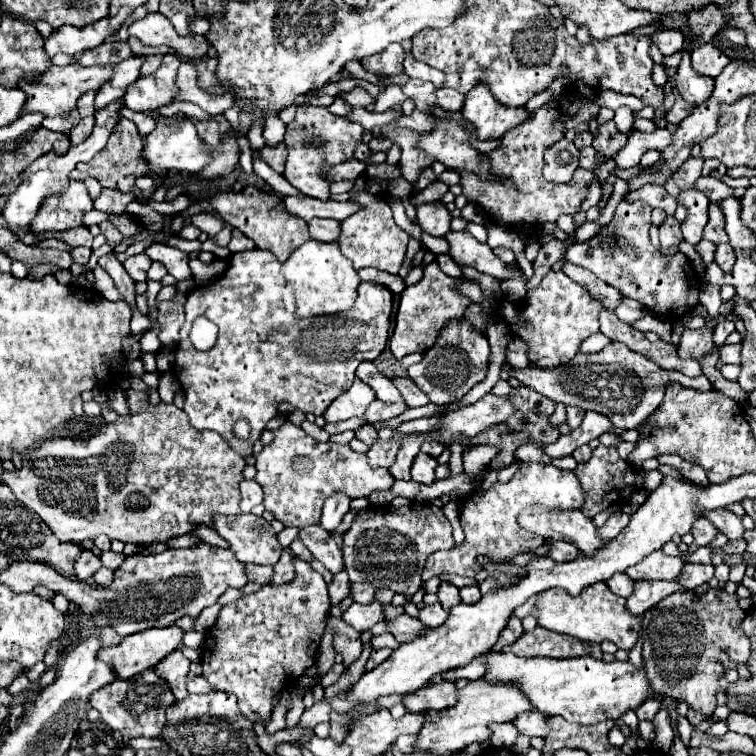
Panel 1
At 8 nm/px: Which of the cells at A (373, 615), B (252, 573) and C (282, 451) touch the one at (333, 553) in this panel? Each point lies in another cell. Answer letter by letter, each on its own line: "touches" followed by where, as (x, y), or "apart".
A: apart
B: apart
C: touches (309, 525)

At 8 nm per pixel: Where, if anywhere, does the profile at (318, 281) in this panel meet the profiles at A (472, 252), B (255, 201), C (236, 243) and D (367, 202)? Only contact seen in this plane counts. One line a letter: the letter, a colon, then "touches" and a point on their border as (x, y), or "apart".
A: apart
B: touches (295, 249)
C: apart
D: touches (346, 257)

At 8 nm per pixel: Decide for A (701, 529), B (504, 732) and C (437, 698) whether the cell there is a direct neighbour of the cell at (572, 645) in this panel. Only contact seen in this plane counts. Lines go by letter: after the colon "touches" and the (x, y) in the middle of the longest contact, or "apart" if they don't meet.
A: apart
B: apart
C: apart

